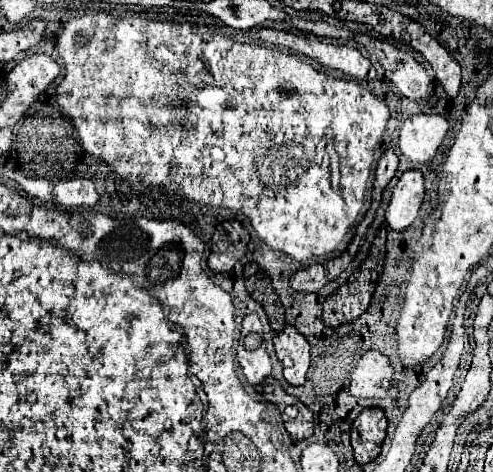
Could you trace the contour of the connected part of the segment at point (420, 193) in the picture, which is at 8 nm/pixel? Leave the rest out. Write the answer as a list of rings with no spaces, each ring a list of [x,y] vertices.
[[[419,170],[405,172],[393,188],[393,196],[385,212],[387,224],[397,232],[407,230],[417,218],[423,198],[425,198],[425,176]]]

